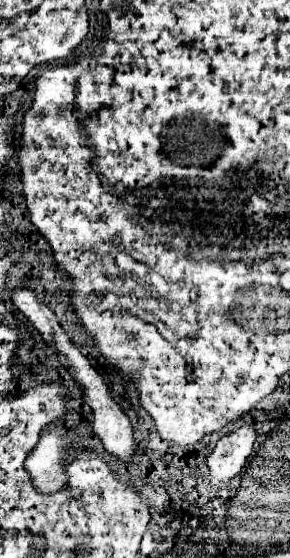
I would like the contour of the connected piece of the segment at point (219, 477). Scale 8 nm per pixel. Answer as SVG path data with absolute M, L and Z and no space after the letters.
M239 424L237 430L233 430L231 434L225 434L217 442L213 454L207 458L209 482L221 484L235 478L245 466L253 450L255 438L257 438L255 428L249 424Z

